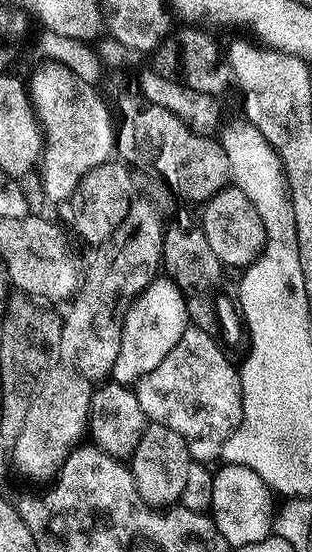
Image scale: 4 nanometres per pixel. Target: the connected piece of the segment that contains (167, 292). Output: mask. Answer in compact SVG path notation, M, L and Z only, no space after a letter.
M158 276L133 300L132 307L127 311L119 355L111 374L112 380L132 386L143 375L147 375L147 371L155 371L155 367L159 367L159 363L167 359L167 351L171 351L171 347L179 343L190 325L189 312L179 287L168 276Z

